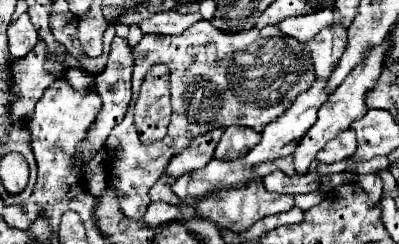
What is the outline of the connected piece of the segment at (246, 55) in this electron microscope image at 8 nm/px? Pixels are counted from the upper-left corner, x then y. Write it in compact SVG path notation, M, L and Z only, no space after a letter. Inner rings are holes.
M196 22L190 28L186 28L178 36L144 36L138 46L134 46L134 68L132 75L132 99L128 107L128 112L124 120L110 132L106 140L106 172L112 174L112 182L116 188L118 204L120 210L126 218L140 220L150 204L150 188L154 182L164 174L164 168L168 166L170 158L180 154L192 138L206 134L212 128L218 126L248 126L256 132L262 132L266 124L276 120L278 116L284 114L284 110L290 108L290 104L296 100L298 94L306 92L312 82L316 80L314 68L312 68L312 58L308 56L306 44L292 40L290 36L284 36L280 28L276 26L264 26L264 28L252 28L248 32L238 32L238 34L224 34L216 30L210 22ZM155 64L166 64L170 70L170 96L172 96L172 120L168 126L168 134L160 142L145 146L139 140L139 136L134 124L134 104L145 74Z

